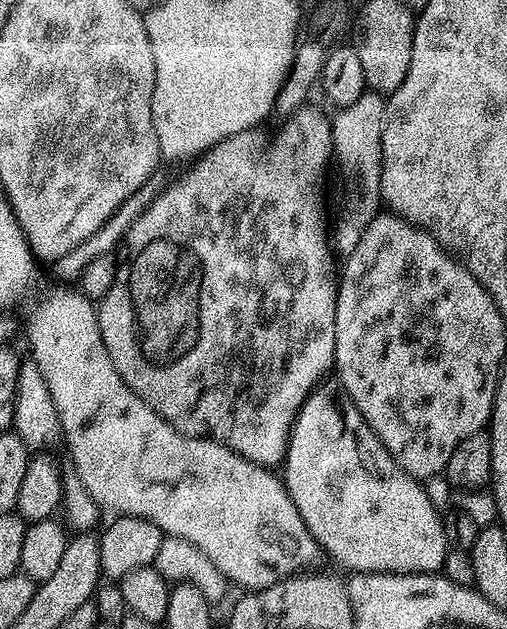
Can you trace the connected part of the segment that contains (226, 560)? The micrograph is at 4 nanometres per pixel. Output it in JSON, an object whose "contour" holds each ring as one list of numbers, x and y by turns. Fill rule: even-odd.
{"contour":[[79,290,58,292,37,304,36,309,32,312,32,321,28,324,28,348,32,351,31,363,36,364,38,370,42,370,42,378,46,378,46,386,50,390,50,394,54,398,54,406,58,410,62,440,68,443,68,452,72,455,73,466,76,467,73,468,74,474,80,479,82,486,86,486,86,494,90,494,90,498,94,498,96,505,105,513,112,512,111,514,116,516,146,518,146,522,154,522,154,526,158,526,165,536,177,536,198,546,198,550,202,550,202,554,206,554,206,558,210,558,210,562,214,562,214,566,218,566,218,570,222,570,224,577,233,585,241,584,241,589,269,588,288,576,303,573,305,571,304,552,319,553,321,547,320,543,310,534,306,522,302,522,302,514,298,514,298,506,294,506,283,479,273,469,250,462,218,442,178,432,174,426,170,426,170,422,163,420,152,407,146,402,142,402,142,398,138,398,138,394,134,394,134,390,130,390,130,386,126,386,122,374,118,374,118,370,114,370,114,362,110,362,110,354,102,342,96,309,97,305]]}

